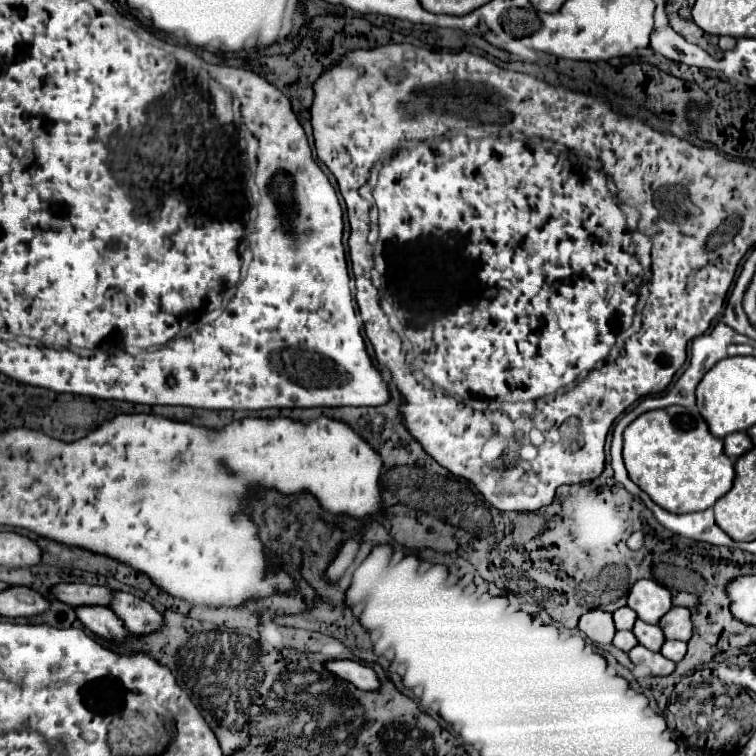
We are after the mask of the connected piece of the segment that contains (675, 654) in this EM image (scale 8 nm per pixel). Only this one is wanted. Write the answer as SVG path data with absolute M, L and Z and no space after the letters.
M664 642L660 652L664 658L668 658L672 662L680 662L686 654L686 642Z

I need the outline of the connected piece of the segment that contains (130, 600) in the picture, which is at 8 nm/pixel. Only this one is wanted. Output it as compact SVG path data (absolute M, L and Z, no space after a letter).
M120 592L110 610L116 612L134 634L150 634L164 626L164 616L150 602L132 594Z

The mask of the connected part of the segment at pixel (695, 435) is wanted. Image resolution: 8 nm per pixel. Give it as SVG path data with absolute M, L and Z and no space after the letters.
M670 406L638 416L624 430L622 454L634 484L672 514L712 508L732 488L734 464L724 454L724 442L710 434L698 408Z

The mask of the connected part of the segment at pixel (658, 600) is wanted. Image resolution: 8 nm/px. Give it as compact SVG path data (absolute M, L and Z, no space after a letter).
M638 580L630 588L628 606L648 624L658 624L672 606L672 594L656 580Z

